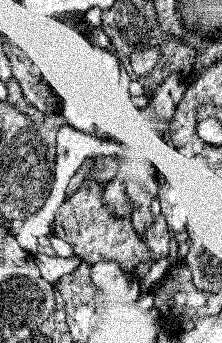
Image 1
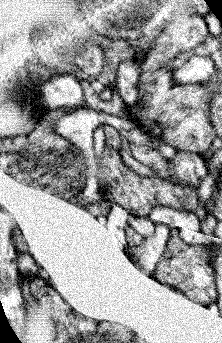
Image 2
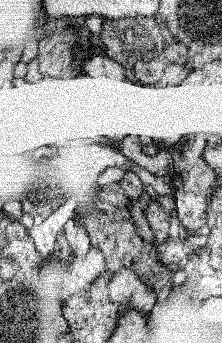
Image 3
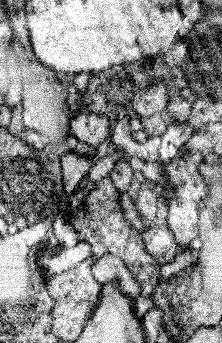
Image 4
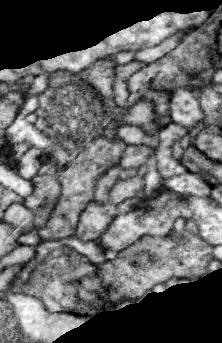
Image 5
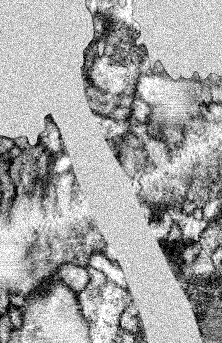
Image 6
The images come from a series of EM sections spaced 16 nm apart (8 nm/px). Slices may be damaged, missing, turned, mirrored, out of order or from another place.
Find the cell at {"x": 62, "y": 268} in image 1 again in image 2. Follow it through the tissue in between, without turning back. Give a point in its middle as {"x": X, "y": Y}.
{"x": 145, "y": 258}

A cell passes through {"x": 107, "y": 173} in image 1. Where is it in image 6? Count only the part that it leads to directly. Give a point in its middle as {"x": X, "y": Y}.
{"x": 131, "y": 158}

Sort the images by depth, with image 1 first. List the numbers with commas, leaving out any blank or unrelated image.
1, 2, 3, 4, 5, 6

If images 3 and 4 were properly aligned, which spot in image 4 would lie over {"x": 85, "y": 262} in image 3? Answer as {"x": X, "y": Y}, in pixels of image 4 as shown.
{"x": 71, "y": 251}

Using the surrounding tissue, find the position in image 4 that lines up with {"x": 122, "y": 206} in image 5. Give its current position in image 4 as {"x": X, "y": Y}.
{"x": 161, "y": 210}

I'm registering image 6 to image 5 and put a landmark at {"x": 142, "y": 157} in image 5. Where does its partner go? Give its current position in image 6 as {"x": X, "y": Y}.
{"x": 128, "y": 148}

